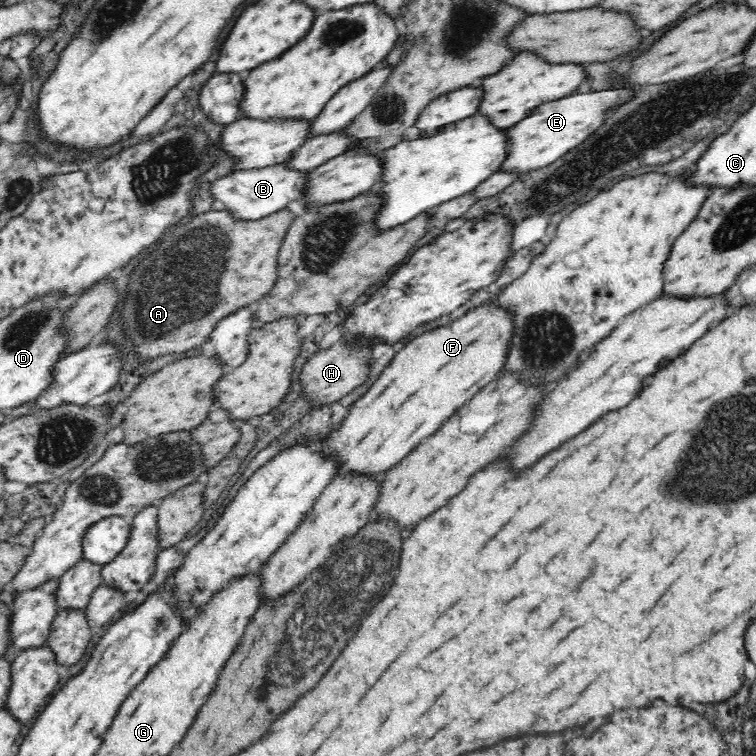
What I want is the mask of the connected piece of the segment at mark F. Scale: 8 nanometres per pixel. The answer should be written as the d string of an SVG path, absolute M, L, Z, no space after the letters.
M497 297L480 300L456 320L410 337L364 396L354 402L349 415L329 432L325 446L339 456L340 469L344 472L357 472L358 475L384 475L408 456L422 440L434 434L442 422L448 420L504 370L515 331L514 317L513 312L497 304Z

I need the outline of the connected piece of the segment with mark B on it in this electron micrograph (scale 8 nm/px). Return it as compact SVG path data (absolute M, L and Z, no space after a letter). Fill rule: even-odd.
M286 165L234 171L224 178L214 180L209 186L210 197L222 204L224 211L228 211L236 220L258 220L274 214L286 207L288 202L300 198L300 190L306 182L306 173L290 171Z

